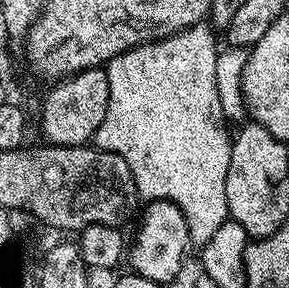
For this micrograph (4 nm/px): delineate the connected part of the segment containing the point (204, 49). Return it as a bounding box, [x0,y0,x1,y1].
[93,21,233,245]

